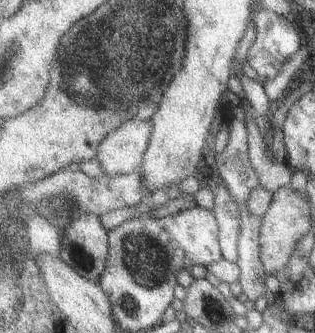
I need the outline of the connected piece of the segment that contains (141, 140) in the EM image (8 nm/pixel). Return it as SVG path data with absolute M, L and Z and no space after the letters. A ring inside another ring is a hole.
M136 118L129 120L127 124L122 125L100 145L98 159L101 163L103 171L112 176L120 176L131 173L134 169L141 167L145 160L145 155L148 153L150 142L153 138L153 122L143 121Z

